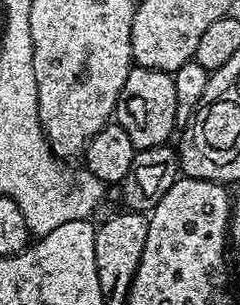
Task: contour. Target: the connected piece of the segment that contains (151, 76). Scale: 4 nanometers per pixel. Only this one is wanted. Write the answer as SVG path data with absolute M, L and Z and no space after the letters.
M132 66L129 77L125 77L113 119L121 129L125 129L125 133L129 133L129 141L133 141L136 149L144 151L150 147L164 146L170 140L167 138L171 134L174 136L177 131L177 85L174 74Z

